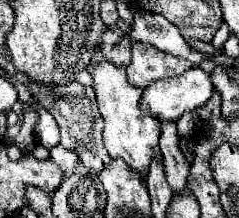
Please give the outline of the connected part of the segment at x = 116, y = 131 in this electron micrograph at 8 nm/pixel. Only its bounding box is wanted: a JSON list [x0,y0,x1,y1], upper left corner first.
[88,50,162,178]

